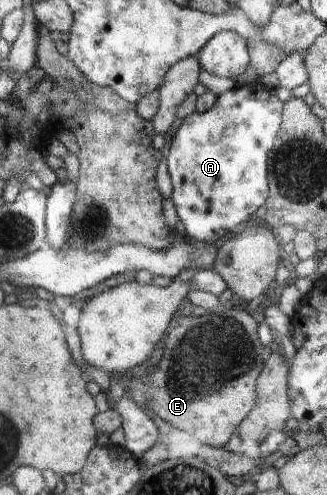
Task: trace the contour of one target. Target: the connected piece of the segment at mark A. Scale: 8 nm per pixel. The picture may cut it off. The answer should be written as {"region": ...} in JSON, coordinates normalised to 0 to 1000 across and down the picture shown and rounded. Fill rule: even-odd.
{"region":[[[758,170],[725,172],[664,194],[661,210],[612,228],[596,222],[569,238],[520,283],[523,297],[505,315],[523,360],[526,408],[544,440],[563,453],[569,479],[602,489],[645,491],[667,481],[694,481],[728,457],[752,453],[765,436],[820,400],[813,323],[844,283],[844,267],[862,246],[862,206],[838,186],[813,178],[765,178]]]}

